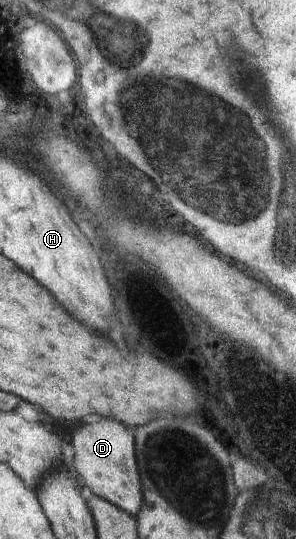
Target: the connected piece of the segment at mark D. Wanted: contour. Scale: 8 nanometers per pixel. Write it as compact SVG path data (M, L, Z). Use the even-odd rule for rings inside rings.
M102 419L98 423L86 423L72 437L74 447L74 469L82 477L92 493L113 503L136 517L142 503L141 479L136 469L136 443L134 433L112 419Z

